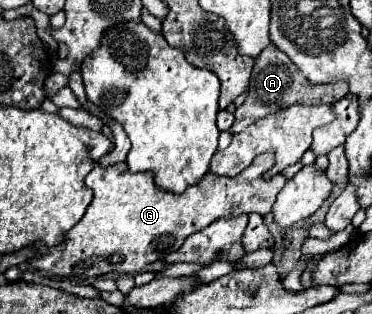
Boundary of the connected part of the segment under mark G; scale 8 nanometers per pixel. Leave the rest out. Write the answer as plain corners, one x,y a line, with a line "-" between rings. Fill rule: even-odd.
262,153
238,176
218,176
204,174
198,184
186,188
182,194
170,194
156,186
152,174
148,172
130,172
128,166
114,164
110,168
94,166
86,176
84,184
94,192
94,202
88,206
84,218
66,234
66,240
56,246
56,250
42,250
38,258
32,258
30,264
44,274
66,278
74,284
92,284
94,278
100,278
108,272
134,272
162,260
168,252
178,250
184,240
212,224
222,216
240,216
256,212
266,216
272,210
276,194
286,184
284,174
276,174
270,180
264,178
274,164
274,153

